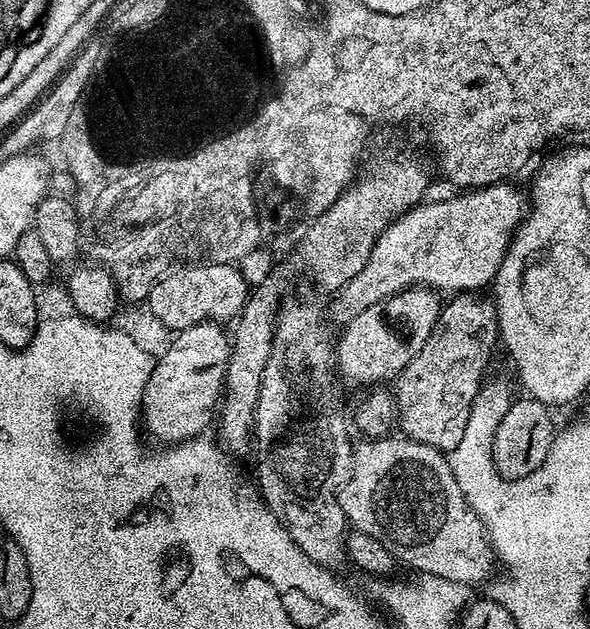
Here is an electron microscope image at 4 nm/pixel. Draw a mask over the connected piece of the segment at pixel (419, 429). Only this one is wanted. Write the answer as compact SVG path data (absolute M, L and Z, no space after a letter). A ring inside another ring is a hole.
M463 292L447 299L427 346L417 358L406 364L394 382L399 429L404 429L401 431L415 442L441 452L452 450L462 440L462 429L455 426L456 414L460 414L461 423L466 423L470 419L472 402L480 390L476 385L476 374L468 374L464 366L489 369L484 358L480 358L480 346L468 342L468 334L484 334L484 346L488 346L488 322L472 322L472 326L468 326L467 318L472 314L492 314L494 302L491 297L476 297L480 296Z

